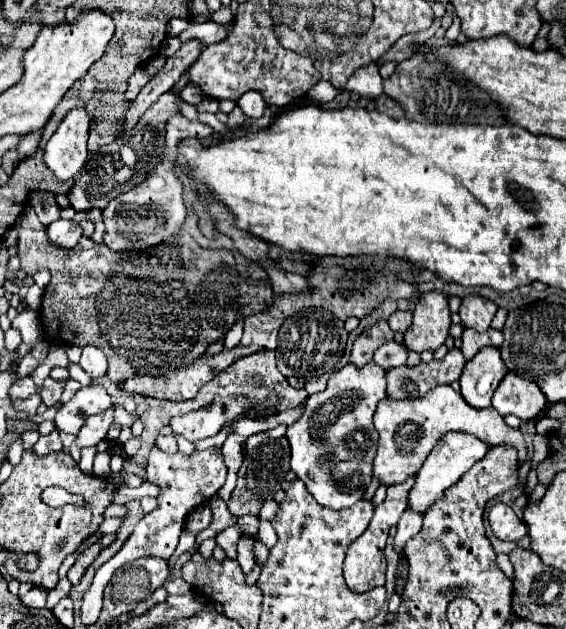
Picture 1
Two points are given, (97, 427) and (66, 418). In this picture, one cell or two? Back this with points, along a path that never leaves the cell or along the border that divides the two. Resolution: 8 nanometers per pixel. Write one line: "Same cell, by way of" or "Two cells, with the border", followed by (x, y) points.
Two cells, with the border (77, 435), (77, 432), (79, 432), (83, 424), (91, 416), (102, 414), (114, 406)

